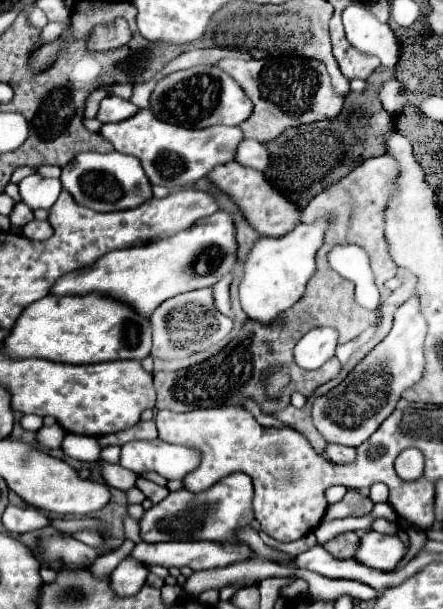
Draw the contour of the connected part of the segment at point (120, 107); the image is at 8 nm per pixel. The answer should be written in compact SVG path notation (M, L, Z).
M108 95L100 103L100 113L96 115L96 119L100 123L116 123L116 121L122 121L122 119L130 119L132 115L136 115L136 111L138 111L138 107L134 103Z

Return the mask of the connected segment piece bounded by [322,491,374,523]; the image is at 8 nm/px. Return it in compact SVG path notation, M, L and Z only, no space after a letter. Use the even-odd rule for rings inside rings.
M348 491L346 497L334 505L330 505L326 509L326 515L322 517L322 523L324 521L332 521L332 519L342 519L342 517L360 517L364 513L368 513L372 509L372 501L368 497L362 497L360 493L356 491Z

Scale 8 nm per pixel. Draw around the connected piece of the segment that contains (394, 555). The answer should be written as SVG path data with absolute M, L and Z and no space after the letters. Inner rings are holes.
M368 531L360 537L360 545L356 549L354 559L372 569L392 571L404 557L404 553L406 549L398 535L382 535L376 531Z

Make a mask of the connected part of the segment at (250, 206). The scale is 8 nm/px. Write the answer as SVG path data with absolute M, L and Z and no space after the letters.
M224 163L216 169L212 169L208 173L208 179L212 181L212 185L216 185L222 193L226 193L242 211L244 219L250 223L252 229L258 231L260 237L280 237L288 231L292 231L298 223L300 223L300 211L296 209L294 203L288 203L278 191L274 191L264 175L256 169L248 169L248 167L240 167L238 163Z

